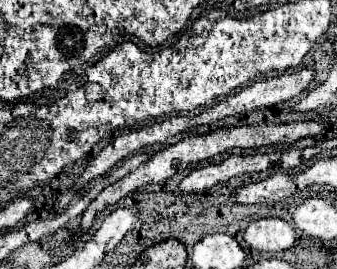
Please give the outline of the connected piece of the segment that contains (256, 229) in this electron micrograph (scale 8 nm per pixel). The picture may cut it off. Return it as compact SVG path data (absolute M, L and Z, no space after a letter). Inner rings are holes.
M269 216L269 218L261 218L261 220L251 222L247 226L243 238L253 250L281 252L281 250L287 250L287 248L295 246L297 232L283 218Z

